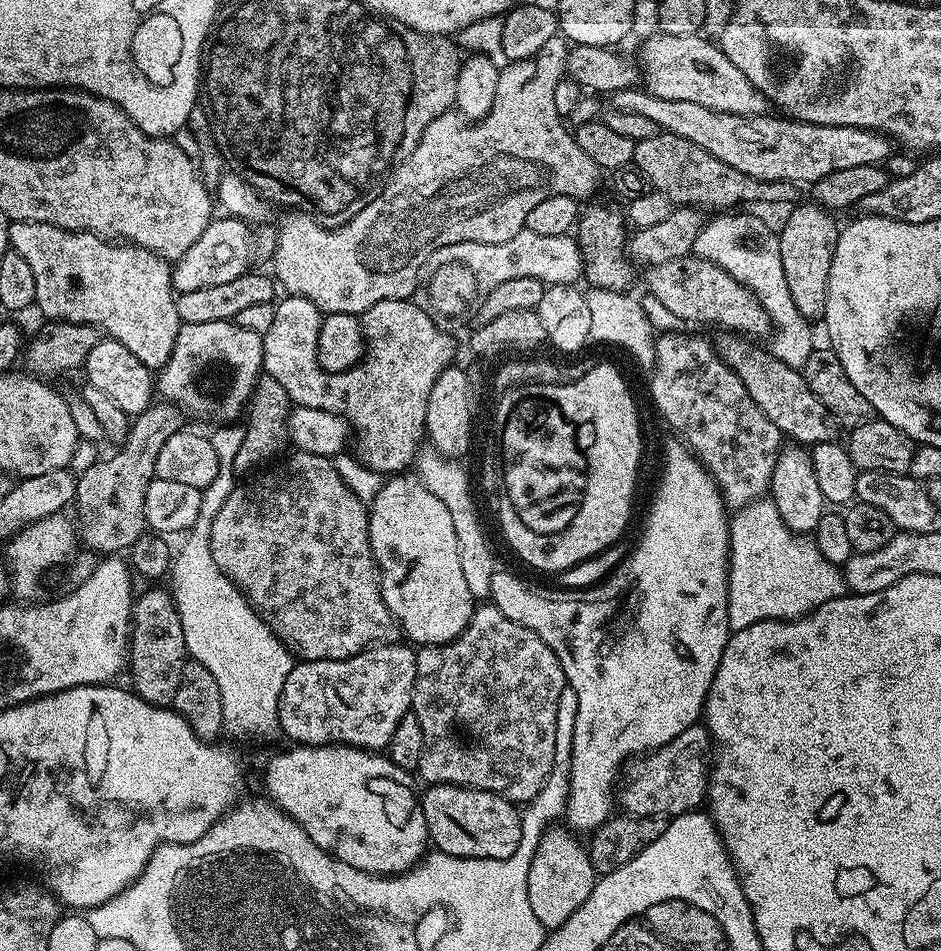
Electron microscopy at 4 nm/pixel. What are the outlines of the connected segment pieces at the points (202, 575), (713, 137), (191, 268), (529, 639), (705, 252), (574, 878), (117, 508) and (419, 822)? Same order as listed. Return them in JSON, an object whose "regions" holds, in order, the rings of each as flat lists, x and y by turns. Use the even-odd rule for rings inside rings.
{"regions":[[[220,426,215,431,216,436,211,437,211,442,220,459,220,467,224,470,216,475,208,488,201,491,202,506,198,522,194,522,192,528,183,533,181,540,184,541,180,548,178,544,175,549,170,569,170,591,178,610,178,618,182,618,182,638,186,638,188,656,202,662,202,666,206,666,206,670,210,670,218,682,218,690,222,694,224,732,232,736,272,736,280,732,280,695,286,674,290,674,292,669,294,657,274,634,274,630,270,630,270,626,266,626,266,622,252,609,252,603,242,595,240,587,222,571,218,562,214,562,214,554,210,554,210,526,218,510,222,510,222,502,226,502,233,490,233,473,228,469,232,468,232,459,234,454,238,454,238,446,242,446,244,437,243,427,240,426]],[[640,86,613,92,610,100,612,108,650,118,659,131,678,134,678,138,690,138,694,146,702,146,702,150,714,154,714,158,722,158,726,166,734,166,734,170,742,170,742,174,750,174,756,180,785,180,797,186,810,186,818,178,834,174,834,170,883,165,894,154,893,141,881,132,865,128,805,124,791,118,778,120,772,116,774,114,722,114,722,110,709,110,694,102,658,98]],[[227,214,214,218,202,230,202,238,186,250,182,259,172,264,172,290,179,294,190,290,203,290,206,286,223,286,253,267,252,264,252,232,245,221,237,220]],[[491,602,475,609,470,618,470,622,454,638,445,644,430,644,420,646,415,649,416,654,416,677,412,683,412,706,411,711,415,712,418,718,418,726,422,726,422,756,418,775,425,781,425,785,434,784,461,784,464,788,474,790,486,790,499,796,505,796,517,806,527,805,535,800,537,794,542,790,546,778,550,778,550,770,554,766,554,750,556,749,556,723,558,722,558,698,562,698,562,690,566,686,564,671,550,646,534,634,526,626,518,622,510,622,502,610,498,610]],[[747,211,713,215,698,234,695,255,726,270,726,274,730,274,739,284,746,285,759,298,776,331,771,337,770,351,786,362,786,366,803,369,806,358,810,358,812,353,814,341,808,329,811,328,810,322,798,314,798,306,794,306,794,298,790,298,790,286,786,286,786,274,782,271,780,241,773,233,772,236,768,233,767,226,758,217,747,216,744,212]],[[548,826,542,834,538,848,534,850,528,875,530,910,534,910,534,918,538,918,545,930,562,926,562,922,566,922,566,918,570,918,570,914,574,914,574,910,578,910,578,906,590,898,598,879,587,847,583,843,580,845,567,827,556,827,560,826]],[[159,401,149,404,148,409,143,412,140,416,135,417,129,423,128,426,128,437,124,440,123,444,119,445,115,449,116,453,113,456,108,457,106,460,104,458,97,458,94,462,94,466,90,466,85,470,85,472,79,473,76,479,76,499,74,501,74,509,80,515,80,524,78,520,78,540,81,545,84,544,88,548,93,548,94,551,100,552,99,554,120,554,124,551,131,549,132,543,137,540,140,536,145,535,146,525,144,523,144,503,146,502,146,490,150,486,150,482,156,479,156,463,158,462,158,453,162,450,162,446,172,435,180,432,184,427,184,420,186,421,186,414,181,411,179,405,173,404,171,401]],[[317,744,315,746,288,746,285,752,280,752,277,756,272,756,268,760,268,769,264,772,264,788,267,799,275,803,287,816,296,820,305,830,306,834,310,834,310,838,314,838,314,842,318,842,318,846,322,846,322,850,326,850,334,858,338,858,342,862,346,862,350,866,354,866,363,872,370,872,377,876,394,876,402,872,407,872,410,868,415,868,425,855,426,849,429,847,428,827,426,826,426,818,424,817,424,805,418,792,411,788,412,780,409,769,400,768,394,761,388,759,387,755,377,754,372,750,363,748,351,748,349,744]]]}

